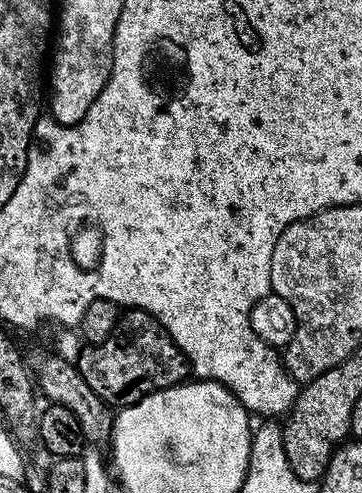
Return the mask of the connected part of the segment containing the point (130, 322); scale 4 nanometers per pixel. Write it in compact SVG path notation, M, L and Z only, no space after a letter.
M134 308L125 311L116 328L106 338L106 342L81 347L80 357L75 357L76 369L86 378L90 390L98 394L110 406L125 406L138 402L142 398L159 388L174 387L183 384L189 379L190 365L182 350L170 338L170 334L162 327L150 313L144 312L141 308Z

